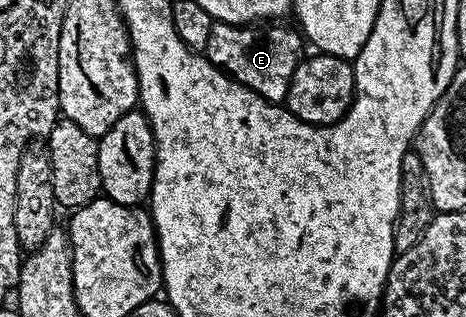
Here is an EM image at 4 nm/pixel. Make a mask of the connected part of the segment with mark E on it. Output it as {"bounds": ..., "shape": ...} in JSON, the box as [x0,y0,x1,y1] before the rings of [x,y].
{"bounds":[207,21,305,104],"shape":[[[216,21],[213,33],[209,33],[207,60],[270,103],[282,104],[289,93],[289,81],[293,81],[293,73],[304,58],[305,39],[298,30],[279,26],[283,25],[236,25]]]}

